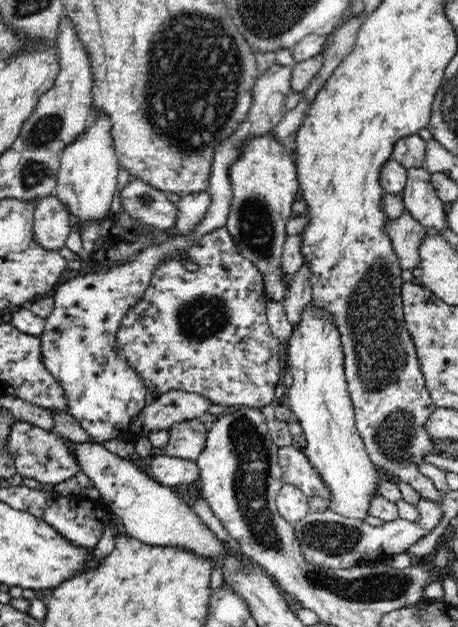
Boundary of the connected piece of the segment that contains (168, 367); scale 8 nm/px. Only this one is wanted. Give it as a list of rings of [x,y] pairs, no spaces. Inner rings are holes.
[[[226,227],[219,228],[197,240],[195,245],[192,245],[182,258],[165,262],[160,268],[157,268],[150,277],[149,285],[146,287],[145,295],[135,303],[133,307],[129,307],[129,311],[119,321],[117,327],[115,343],[113,343],[114,353],[116,357],[123,358],[127,362],[127,366],[133,368],[141,381],[147,388],[149,401],[159,397],[162,393],[169,390],[179,390],[199,394],[203,398],[209,400],[209,403],[215,405],[229,406],[247,406],[260,409],[276,401],[274,396],[275,387],[279,385],[279,377],[281,377],[282,359],[279,357],[279,341],[273,335],[272,327],[269,325],[268,317],[266,316],[266,298],[264,297],[264,275],[255,267],[251,260],[247,260],[240,254],[236,243],[233,241],[232,235],[227,231]],[[185,261],[197,264],[197,271],[189,272],[185,268]]]

